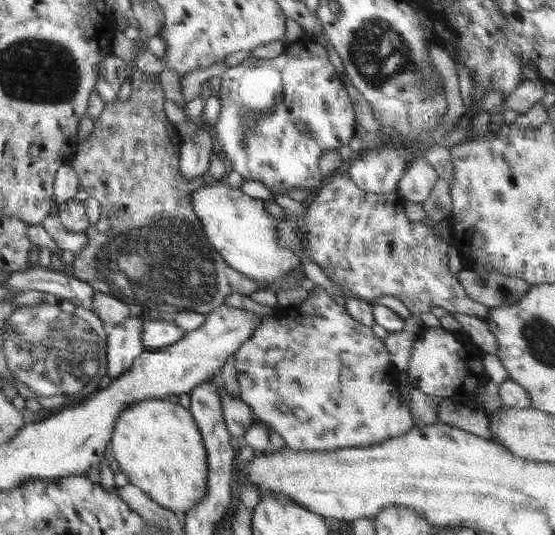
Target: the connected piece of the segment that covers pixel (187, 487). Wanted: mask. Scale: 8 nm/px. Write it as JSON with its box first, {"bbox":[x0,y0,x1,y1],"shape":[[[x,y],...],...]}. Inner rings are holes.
{"bbox":[109,398,209,517],"shape":[[[166,398],[142,400],[130,404],[118,416],[109,445],[114,459],[120,466],[120,471],[126,475],[127,481],[139,487],[160,507],[183,517],[206,495],[209,472],[203,438],[189,409],[182,407],[179,403],[170,403]]]}

